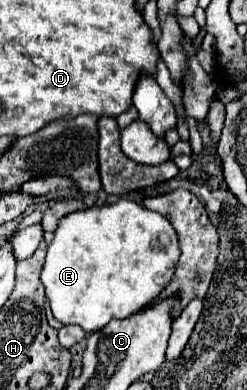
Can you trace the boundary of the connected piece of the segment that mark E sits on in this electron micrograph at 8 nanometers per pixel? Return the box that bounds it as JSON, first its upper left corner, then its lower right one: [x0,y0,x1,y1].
[40,199,178,333]

